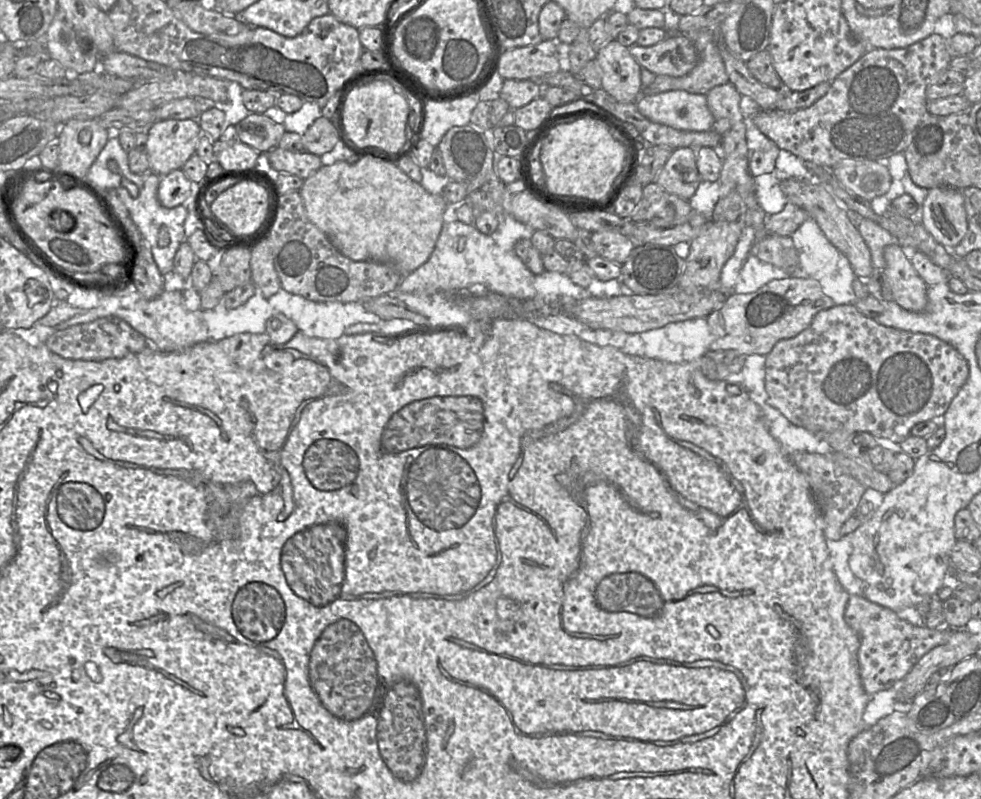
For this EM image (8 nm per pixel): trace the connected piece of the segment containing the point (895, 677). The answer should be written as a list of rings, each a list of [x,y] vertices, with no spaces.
[[[850,595],[844,612],[847,624],[857,634],[860,646],[858,650],[859,672],[865,692],[871,697],[879,691],[891,688],[910,672],[911,668],[931,649],[945,644],[954,628],[930,629],[926,626],[914,626],[901,619],[893,610],[869,601],[864,595]]]

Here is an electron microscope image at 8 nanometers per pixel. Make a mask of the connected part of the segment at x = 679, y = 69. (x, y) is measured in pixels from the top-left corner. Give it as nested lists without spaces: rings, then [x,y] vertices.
[[[668,34],[663,41],[642,47],[628,47],[640,66],[655,75],[681,77],[697,64],[698,55],[694,44],[683,34]]]

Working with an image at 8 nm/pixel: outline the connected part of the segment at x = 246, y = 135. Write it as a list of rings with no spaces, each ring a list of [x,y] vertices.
[[[250,113],[235,124],[238,138],[257,152],[269,152],[277,147],[286,132],[282,123],[264,113]]]

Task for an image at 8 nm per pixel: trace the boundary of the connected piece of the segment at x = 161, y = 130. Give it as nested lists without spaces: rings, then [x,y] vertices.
[[[164,119],[154,122],[148,129],[146,153],[150,171],[165,176],[173,170],[182,169],[187,160],[196,154],[201,127],[195,119]]]

